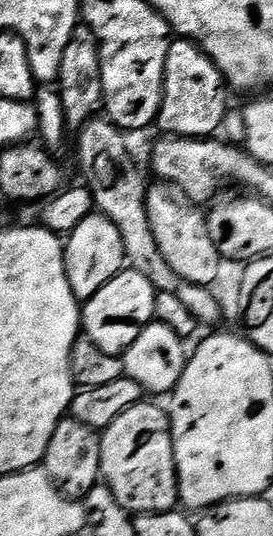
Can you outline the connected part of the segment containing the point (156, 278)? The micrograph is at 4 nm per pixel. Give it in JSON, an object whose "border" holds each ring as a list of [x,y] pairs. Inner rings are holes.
{"border":[[[94,118],[87,122],[78,134],[80,136],[77,152],[86,178],[86,187],[93,193],[94,207],[117,224],[130,267],[141,272],[153,284],[156,293],[177,297],[177,300],[192,312],[198,325],[216,327],[213,325],[221,318],[221,304],[213,294],[215,292],[210,287],[181,280],[181,276],[177,276],[177,272],[169,267],[157,248],[148,218],[147,180],[144,180],[129,152],[124,133],[108,119]]]}

